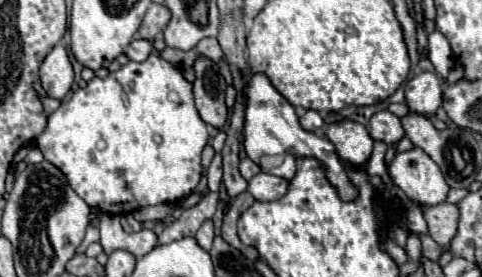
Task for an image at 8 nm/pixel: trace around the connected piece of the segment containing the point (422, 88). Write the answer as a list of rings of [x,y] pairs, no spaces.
[[[421,71],[405,85],[405,103],[409,111],[421,115],[433,115],[443,101],[443,89],[437,73]]]

